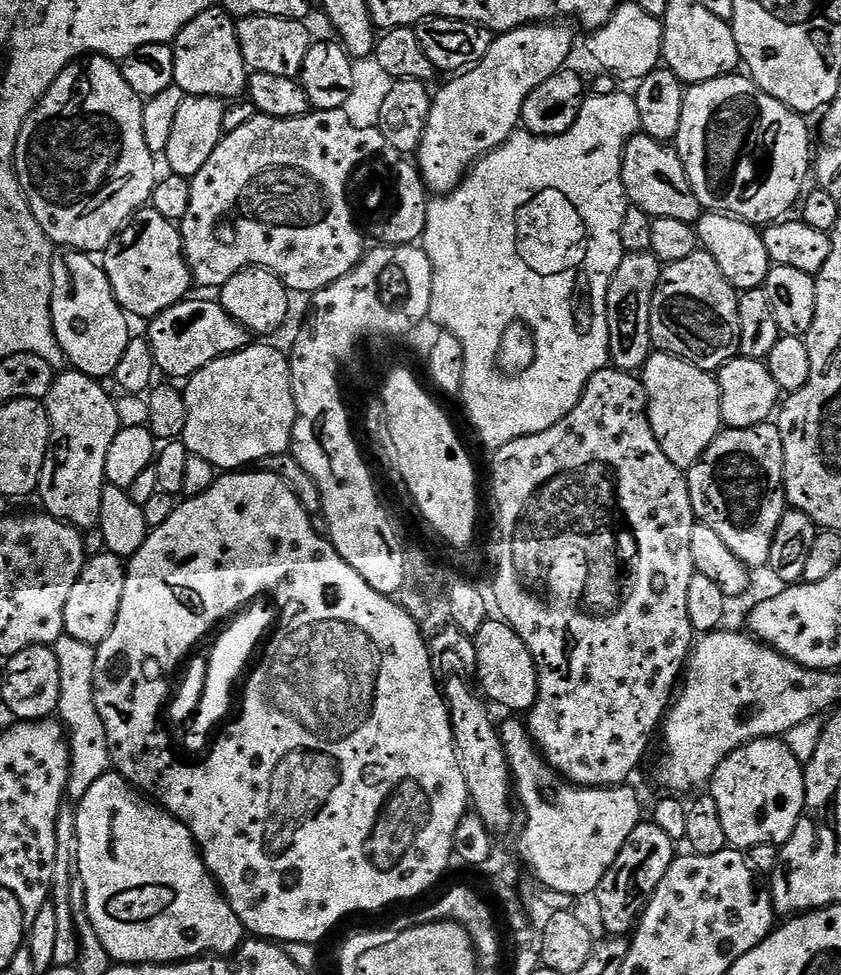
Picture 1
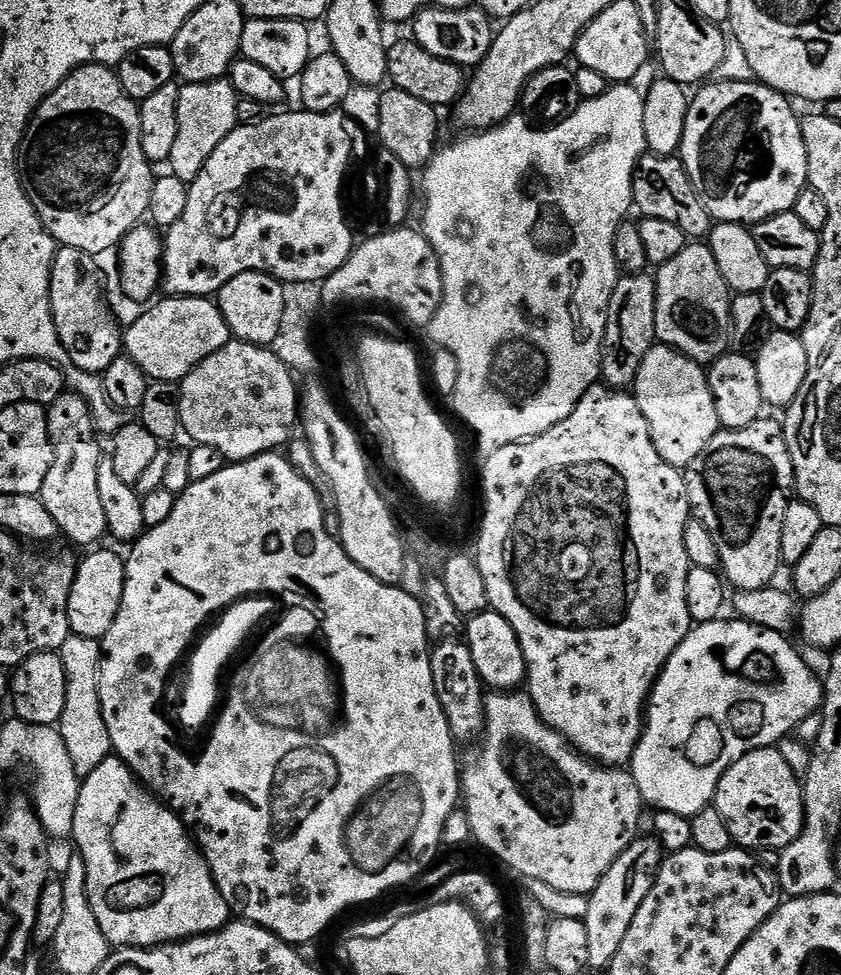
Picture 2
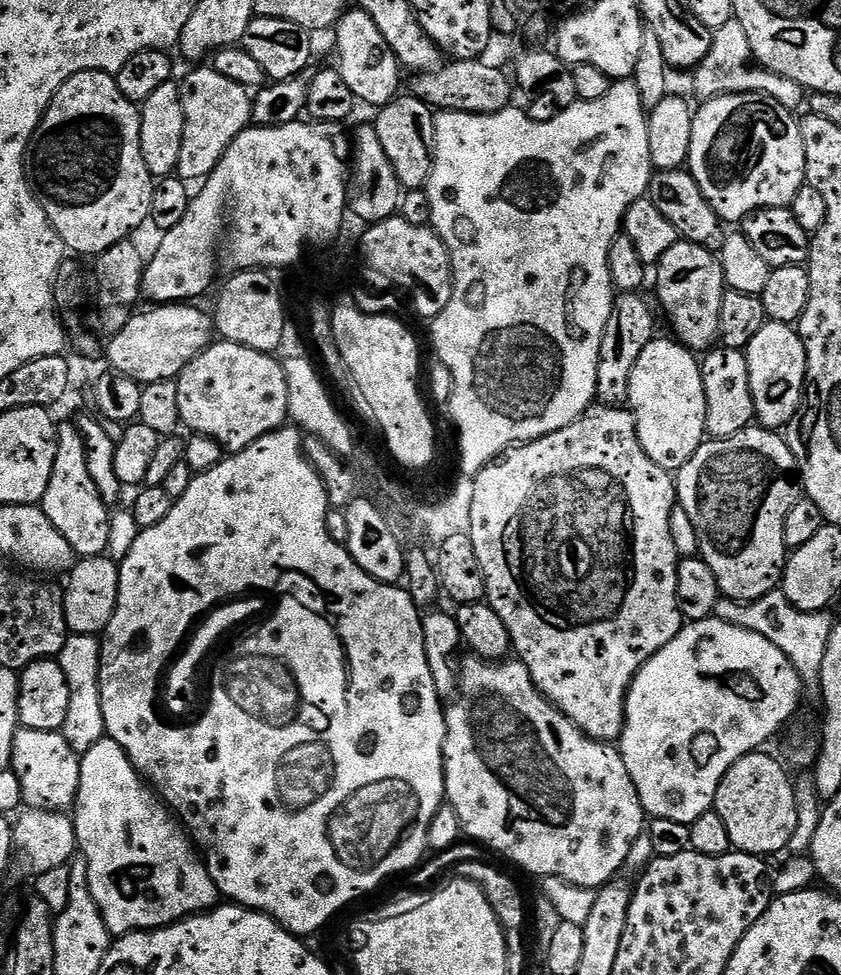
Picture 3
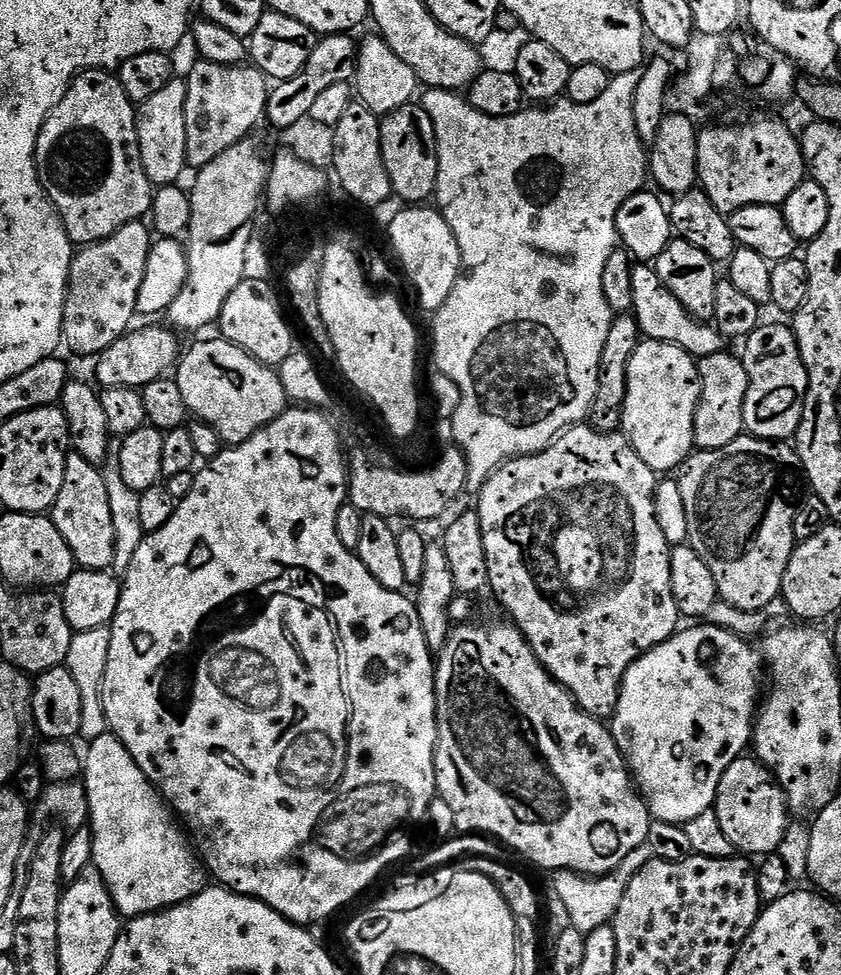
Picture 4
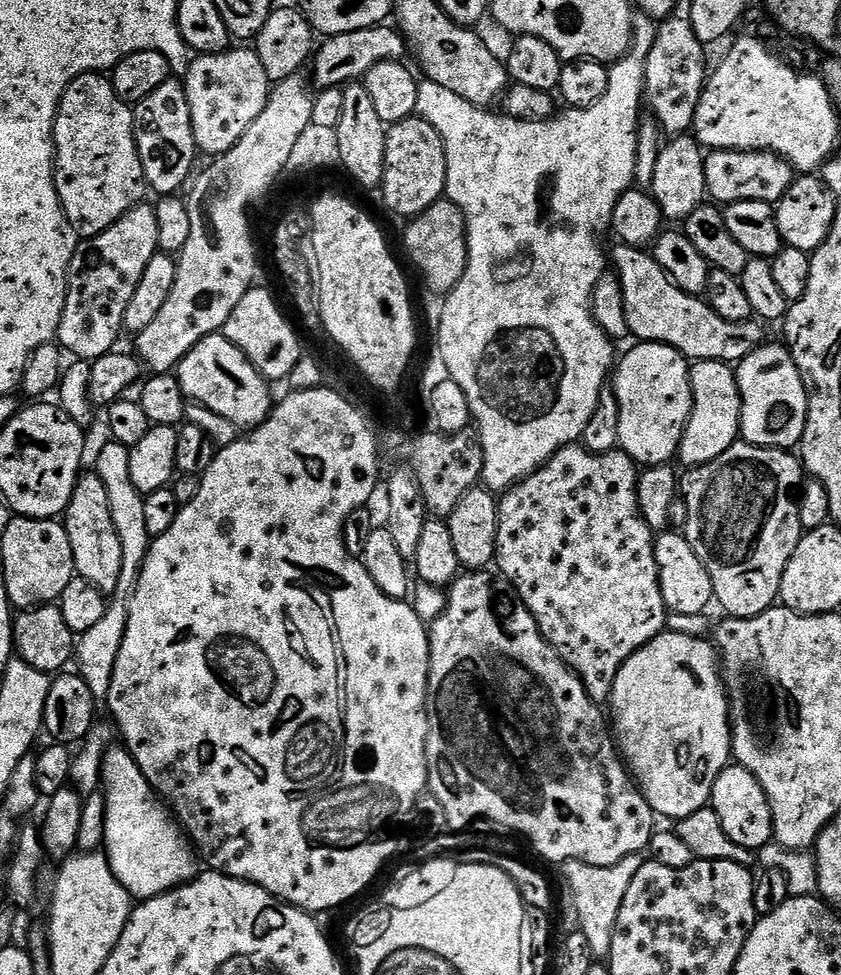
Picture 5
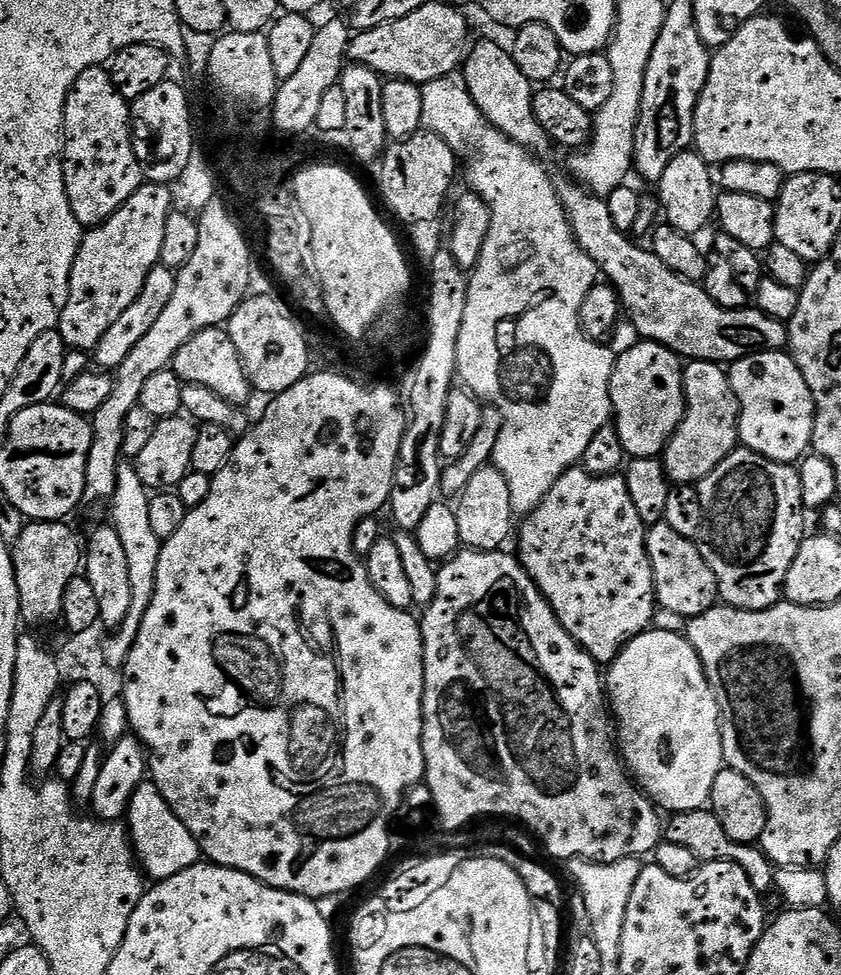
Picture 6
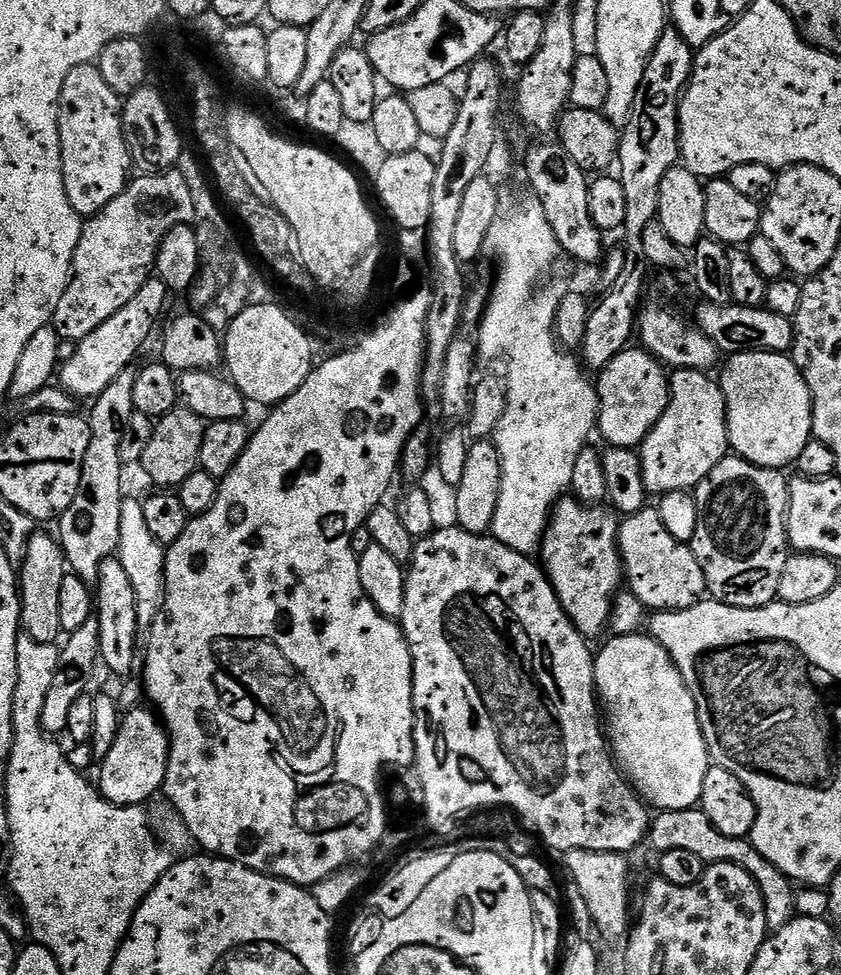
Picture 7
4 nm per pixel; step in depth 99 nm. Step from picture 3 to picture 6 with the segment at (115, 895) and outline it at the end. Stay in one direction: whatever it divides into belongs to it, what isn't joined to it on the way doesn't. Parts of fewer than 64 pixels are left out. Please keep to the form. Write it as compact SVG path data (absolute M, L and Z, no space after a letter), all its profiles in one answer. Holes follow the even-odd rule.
M145 782L134 790L128 803L126 828L141 869L153 881L159 882L174 874L182 874L182 870L190 870L190 866L201 863L202 853L198 842L194 842L194 834L190 834L190 830L178 822L178 814L170 810L156 784Z

